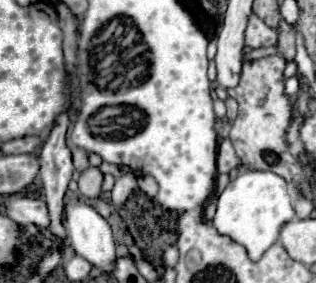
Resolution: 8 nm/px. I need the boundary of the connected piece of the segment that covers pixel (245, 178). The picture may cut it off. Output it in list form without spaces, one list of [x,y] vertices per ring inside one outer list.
[[[242,171],[236,179],[228,183],[228,187],[218,195],[218,209],[214,215],[214,227],[218,233],[228,235],[236,243],[244,245],[250,259],[256,261],[264,255],[264,251],[278,241],[280,227],[294,219],[296,213],[290,203],[288,183],[272,173],[272,171]]]

